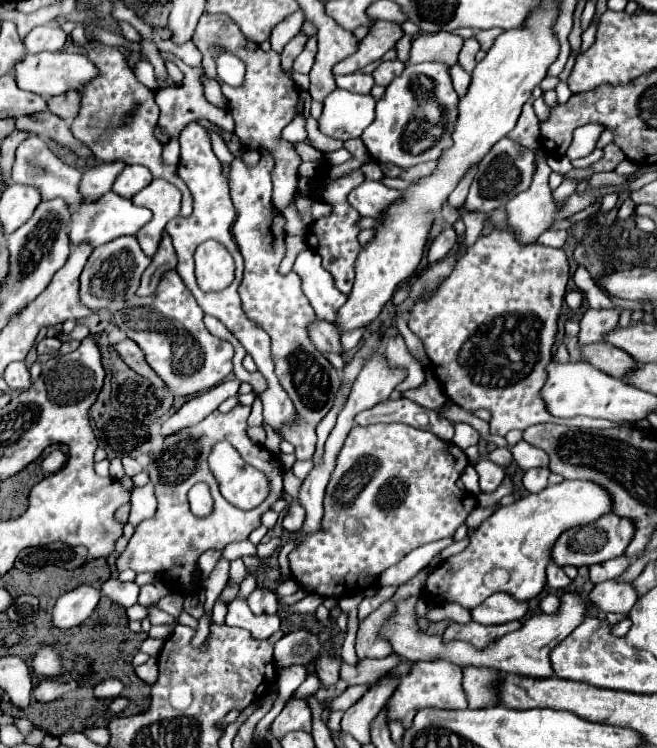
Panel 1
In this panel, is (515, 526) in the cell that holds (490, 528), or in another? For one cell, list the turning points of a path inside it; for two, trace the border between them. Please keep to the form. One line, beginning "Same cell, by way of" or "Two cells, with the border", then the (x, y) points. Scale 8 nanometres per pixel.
Same cell, by way of (502, 531)

